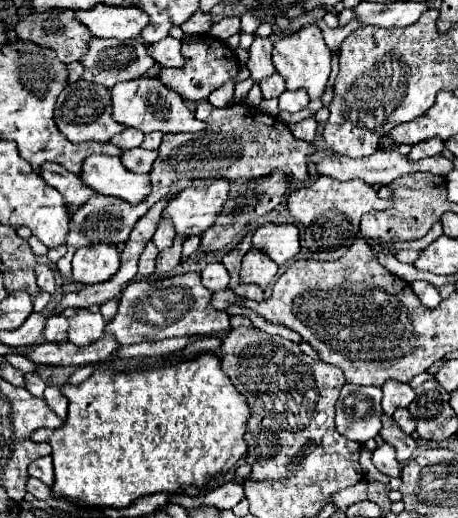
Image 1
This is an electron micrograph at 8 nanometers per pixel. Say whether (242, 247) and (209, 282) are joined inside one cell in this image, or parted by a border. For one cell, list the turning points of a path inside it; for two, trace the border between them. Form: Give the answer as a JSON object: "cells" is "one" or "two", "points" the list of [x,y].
{"cells":"two","points":[[221,262],[225,265],[225,268],[227,268],[227,272],[230,276],[229,289]]}

